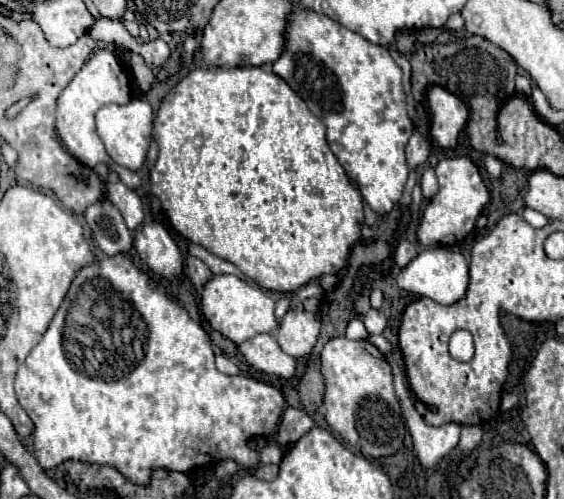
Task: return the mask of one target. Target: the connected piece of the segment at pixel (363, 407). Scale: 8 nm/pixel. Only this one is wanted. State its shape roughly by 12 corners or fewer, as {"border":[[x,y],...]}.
{"border":[[345,336],[321,352],[327,424],[363,456],[405,420],[387,358]]}

